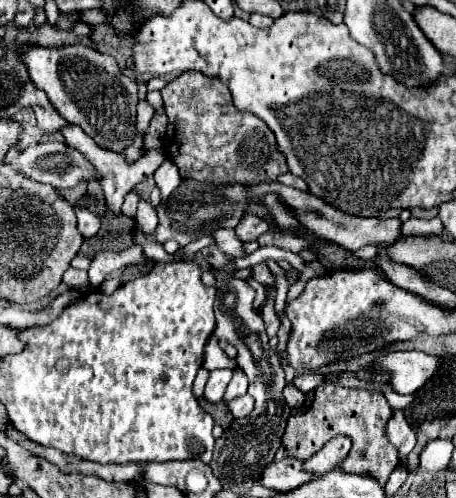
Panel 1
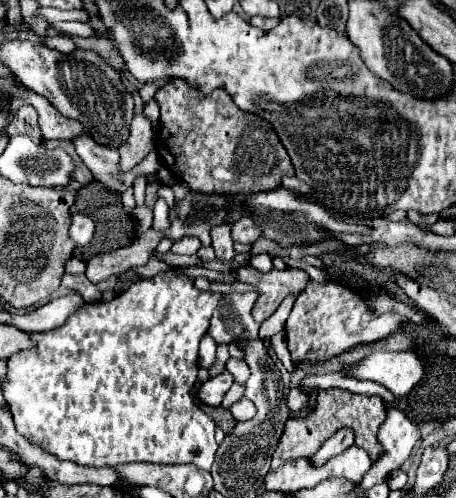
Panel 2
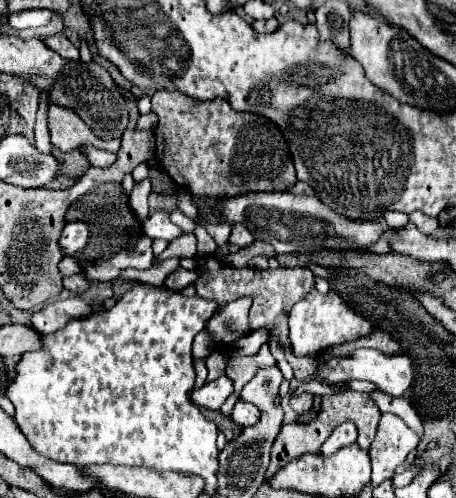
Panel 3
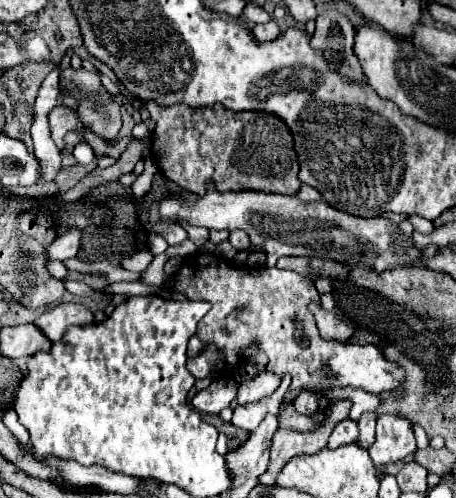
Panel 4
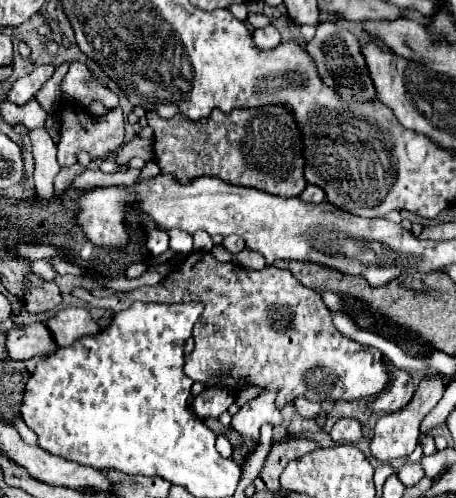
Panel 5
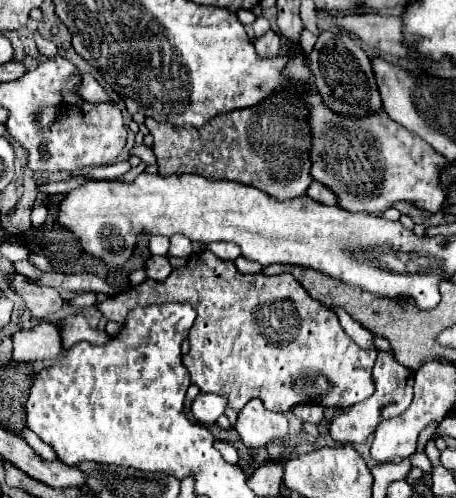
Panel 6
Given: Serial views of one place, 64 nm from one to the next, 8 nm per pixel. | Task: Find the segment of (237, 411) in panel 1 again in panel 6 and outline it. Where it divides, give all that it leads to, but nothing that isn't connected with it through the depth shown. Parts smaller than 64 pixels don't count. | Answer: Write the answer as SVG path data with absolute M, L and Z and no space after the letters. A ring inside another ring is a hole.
M250 400L238 412L234 428L246 446L268 446L286 436L288 420L284 414L268 410L262 400Z

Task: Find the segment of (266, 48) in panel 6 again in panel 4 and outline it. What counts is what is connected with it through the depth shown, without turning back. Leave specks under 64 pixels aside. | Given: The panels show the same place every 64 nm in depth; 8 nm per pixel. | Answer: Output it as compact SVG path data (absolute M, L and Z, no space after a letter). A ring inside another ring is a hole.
M270 20L266 24L256 24L252 32L256 34L258 40L274 40L274 38L280 36L280 28L278 28L278 24L274 20Z

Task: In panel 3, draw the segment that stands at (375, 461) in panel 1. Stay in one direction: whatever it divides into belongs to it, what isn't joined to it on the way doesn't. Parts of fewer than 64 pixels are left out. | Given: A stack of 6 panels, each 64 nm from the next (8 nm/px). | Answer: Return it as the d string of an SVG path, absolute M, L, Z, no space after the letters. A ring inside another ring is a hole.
M340 392L340 394L332 394L332 396L322 396L322 406L320 412L314 420L310 420L308 424L284 424L280 430L280 436L276 438L274 446L272 446L272 460L266 472L266 478L272 478L272 474L276 474L276 470L280 470L284 464L288 464L290 460L304 456L304 454L318 454L322 442L332 434L332 430L344 422L354 422L358 428L358 446L368 450L374 434L376 434L376 426L380 420L380 410L376 406L376 402L370 398L370 394L366 392Z

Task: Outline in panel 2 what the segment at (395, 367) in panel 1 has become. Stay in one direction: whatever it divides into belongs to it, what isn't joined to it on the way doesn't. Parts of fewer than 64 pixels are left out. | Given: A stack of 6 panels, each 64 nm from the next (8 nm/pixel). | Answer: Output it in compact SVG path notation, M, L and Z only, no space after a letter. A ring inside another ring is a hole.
M378 352L366 356L356 368L348 368L348 374L360 380L372 380L386 386L396 396L406 396L426 372L422 354L408 352Z

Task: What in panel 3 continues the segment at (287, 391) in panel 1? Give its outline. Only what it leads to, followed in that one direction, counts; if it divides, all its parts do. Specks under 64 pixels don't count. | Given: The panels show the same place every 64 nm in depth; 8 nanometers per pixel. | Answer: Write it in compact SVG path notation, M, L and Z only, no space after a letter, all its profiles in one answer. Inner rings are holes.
M300 394L300 396L292 396L290 398L290 406L292 406L292 410L296 412L296 414L304 414L304 412L308 412L310 408L312 408L312 394Z

